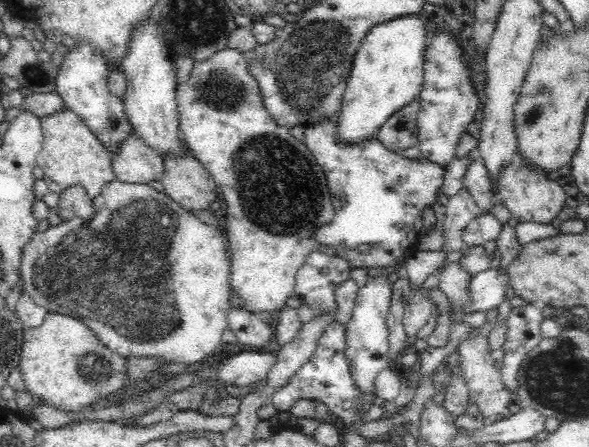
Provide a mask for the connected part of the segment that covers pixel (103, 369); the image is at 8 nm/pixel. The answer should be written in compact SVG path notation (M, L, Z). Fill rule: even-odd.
M49 313L35 328L25 329L19 371L32 401L64 413L79 413L126 383L124 358L110 351L76 318Z

